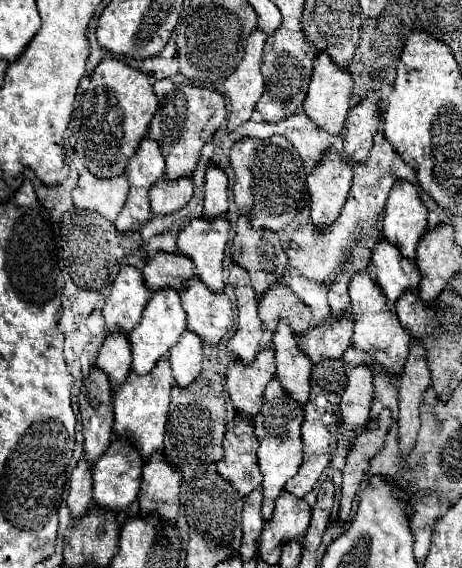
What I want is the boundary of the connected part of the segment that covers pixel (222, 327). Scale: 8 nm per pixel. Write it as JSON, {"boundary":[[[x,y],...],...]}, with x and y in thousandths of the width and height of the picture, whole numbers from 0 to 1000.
{"boundary":[[[426,484],[400,498],[387,519],[405,551],[405,579],[426,586],[444,607],[465,611],[504,576],[496,523],[487,516],[452,516]]]}

